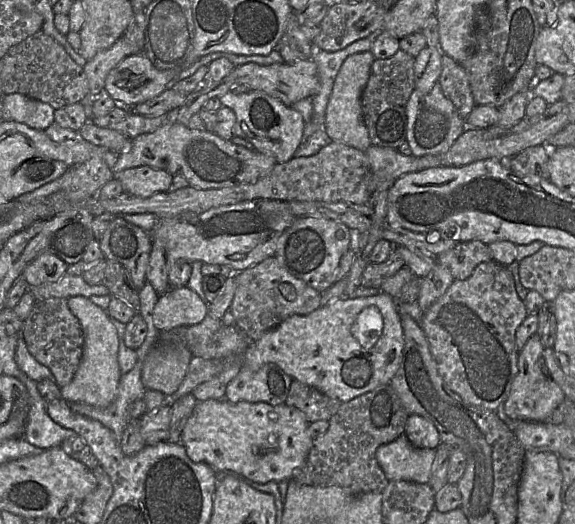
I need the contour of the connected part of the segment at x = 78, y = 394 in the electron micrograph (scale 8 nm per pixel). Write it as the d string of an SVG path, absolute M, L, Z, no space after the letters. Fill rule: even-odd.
M84 296L67 298L71 312L78 318L84 331L85 342L79 367L72 381L60 388L67 402L83 402L98 408L107 408L118 394L118 384L122 376L119 361L119 337L117 329L107 311Z

